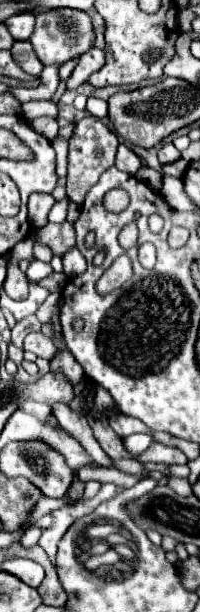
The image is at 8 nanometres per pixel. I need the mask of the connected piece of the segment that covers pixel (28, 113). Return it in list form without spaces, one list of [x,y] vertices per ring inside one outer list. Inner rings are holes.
[[[26,102],[22,104],[22,116],[26,120],[34,120],[40,116],[58,116],[58,108],[54,108],[54,104],[50,104],[50,108],[46,108],[46,102]]]

